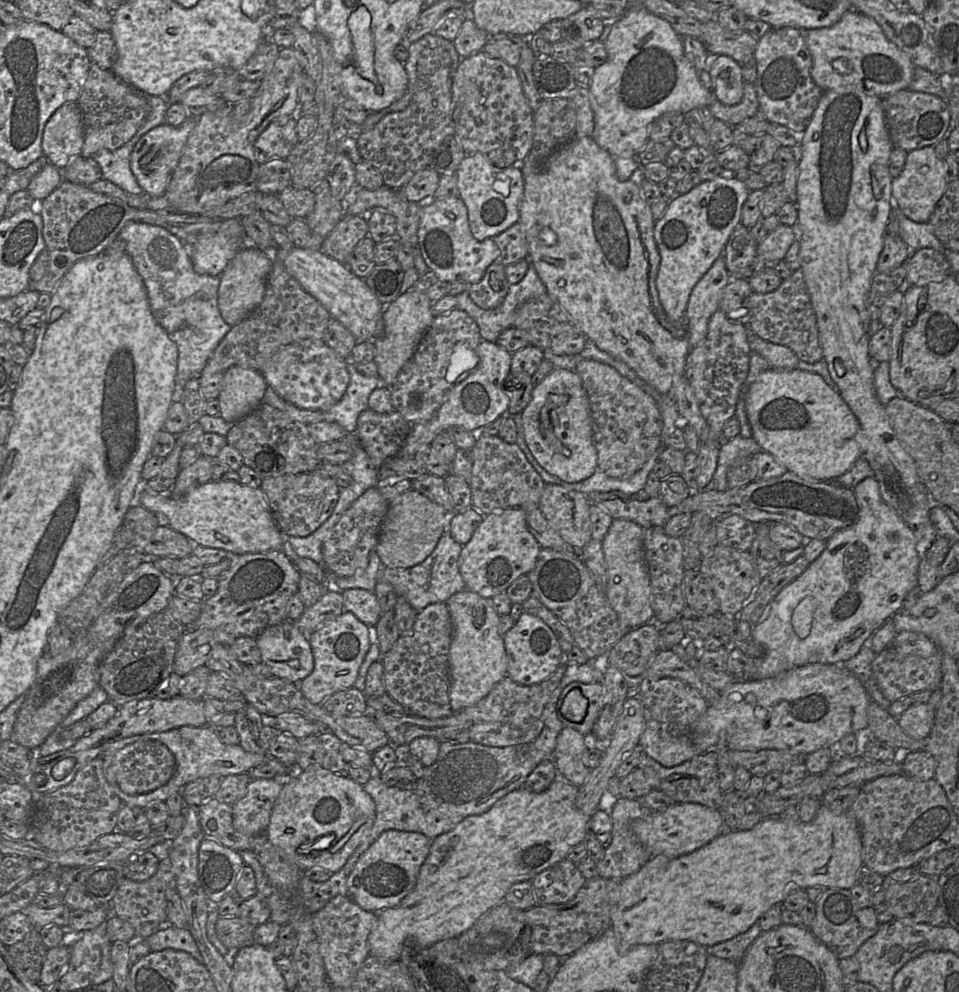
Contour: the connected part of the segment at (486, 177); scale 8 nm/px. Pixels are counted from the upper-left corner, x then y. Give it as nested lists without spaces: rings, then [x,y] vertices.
[[[481,152],[467,154],[457,171],[459,197],[468,211],[471,234],[478,241],[494,238],[519,221],[520,203],[524,192],[522,171],[515,167],[497,168]]]

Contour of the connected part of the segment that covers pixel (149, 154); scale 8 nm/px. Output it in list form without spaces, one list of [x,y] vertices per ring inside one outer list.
[[[188,117],[180,126],[162,124],[151,129],[136,143],[130,157],[131,170],[145,193],[162,196],[169,179],[182,156],[188,137],[197,124],[196,117]]]

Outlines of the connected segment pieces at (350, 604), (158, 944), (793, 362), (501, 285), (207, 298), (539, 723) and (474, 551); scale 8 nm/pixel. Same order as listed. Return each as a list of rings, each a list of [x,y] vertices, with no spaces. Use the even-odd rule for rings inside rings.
[[[346,589],[342,591],[344,612],[353,613],[361,622],[376,628],[382,614],[374,592],[365,589]]]
[[[170,924],[144,939],[151,952],[165,949],[184,951],[193,956],[198,962],[203,963],[202,955],[188,928],[179,929]]]
[[[747,329],[747,341],[751,351],[764,357],[771,368],[792,370],[798,367],[799,358],[787,346],[763,340],[749,329]]]
[[[493,262],[483,278],[467,288],[472,301],[483,309],[494,309],[501,305],[510,287],[505,274],[505,265]]]
[[[128,222],[121,230],[117,239],[125,243],[125,252],[141,276],[147,290],[147,295],[155,320],[165,329],[178,349],[176,389],[173,402],[181,401],[182,388],[185,383],[198,378],[213,355],[215,349],[230,331],[229,326],[222,318],[218,307],[218,290],[220,276],[200,275],[193,269],[188,246],[184,245],[175,235],[166,229],[140,222]]]
[[[560,664],[548,679],[529,686],[520,685],[508,676],[504,677],[478,704],[462,710],[472,721],[472,725],[468,729],[470,742],[490,747],[508,747],[534,741],[544,726],[545,706],[561,683],[566,670],[567,666]]]
[[[521,507],[507,508],[484,516],[483,521],[475,530],[469,542],[463,545],[458,559],[458,567],[466,589],[483,598],[493,598],[506,592],[507,588],[517,578],[521,575],[527,575],[535,568],[540,550],[540,544],[528,529],[524,509]]]

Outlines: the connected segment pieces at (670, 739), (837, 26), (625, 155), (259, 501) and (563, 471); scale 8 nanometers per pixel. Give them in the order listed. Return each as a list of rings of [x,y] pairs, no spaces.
[[[644,677],[637,696],[646,723],[638,747],[664,767],[674,767],[701,754],[691,741],[691,731],[708,704],[693,686],[674,678]]]
[[[853,9],[847,11],[830,27],[806,30],[806,42],[812,57],[811,77],[823,91],[852,85],[860,87],[867,95],[884,98],[899,90],[908,89],[914,76],[915,65],[909,56],[885,36],[880,25],[872,17]]]
[[[628,8],[615,21],[604,44],[607,60],[595,68],[589,86],[594,113],[594,131],[591,137],[613,157],[618,179],[626,181],[639,166],[643,166],[640,164],[639,154],[649,140],[650,125],[657,118],[671,111],[685,114],[692,109],[708,107],[717,99],[703,86],[698,71],[686,57],[682,37],[665,19],[645,8]]]
[[[209,481],[183,496],[156,493],[141,485],[137,502],[195,545],[226,550],[230,555],[280,550],[286,537],[278,528],[265,493],[239,481]]]
[[[555,368],[534,386],[532,399],[522,412],[522,419],[527,446],[548,473],[565,482],[576,483],[589,478],[597,470],[590,402],[576,370]]]

